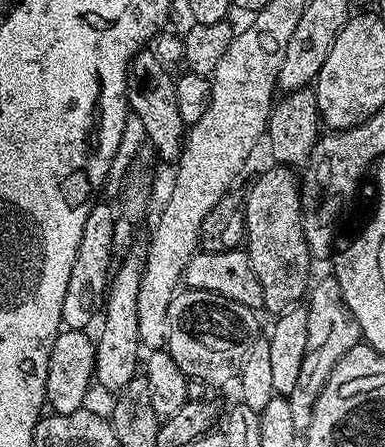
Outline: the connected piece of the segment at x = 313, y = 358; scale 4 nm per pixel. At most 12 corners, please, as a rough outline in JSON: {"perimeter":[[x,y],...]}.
{"perimeter":[[313,282],[308,347],[288,394],[310,428],[336,363],[360,343],[340,283]]}

